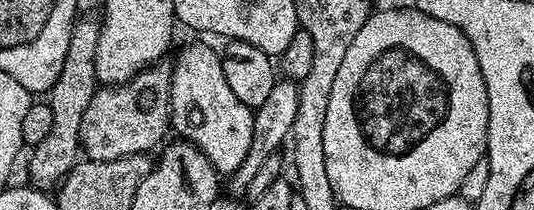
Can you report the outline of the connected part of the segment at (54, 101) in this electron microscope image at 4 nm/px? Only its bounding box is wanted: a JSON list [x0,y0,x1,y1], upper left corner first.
[28,16,101,191]

